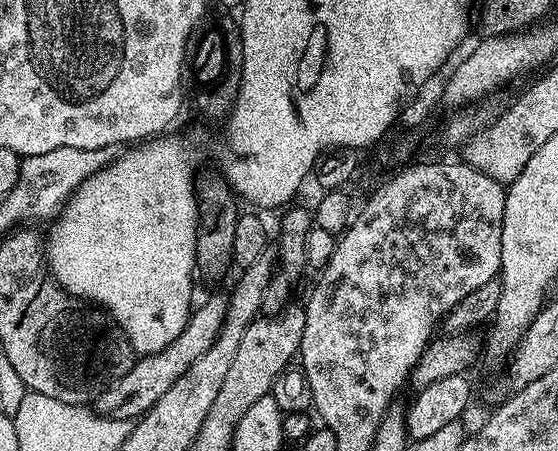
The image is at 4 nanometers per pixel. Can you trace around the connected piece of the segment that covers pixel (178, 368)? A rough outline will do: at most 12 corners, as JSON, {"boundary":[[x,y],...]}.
{"boundary":[[226,292],[200,302],[174,342],[142,354],[94,412],[136,420],[215,343]]}

